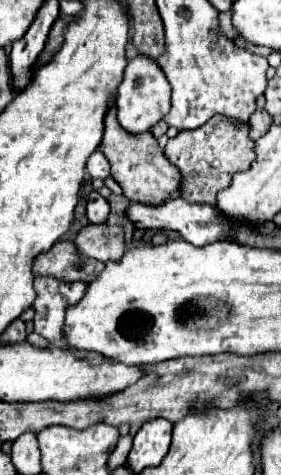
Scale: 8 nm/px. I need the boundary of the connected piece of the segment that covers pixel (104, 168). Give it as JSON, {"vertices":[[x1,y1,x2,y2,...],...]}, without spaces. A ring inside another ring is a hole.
{"vertices":[[94,151,86,163,88,173,92,175,92,179,106,179,110,175,110,163,108,159,102,155,102,151]]}

